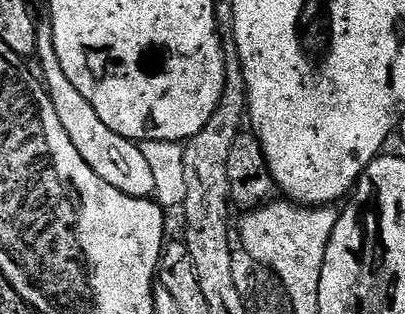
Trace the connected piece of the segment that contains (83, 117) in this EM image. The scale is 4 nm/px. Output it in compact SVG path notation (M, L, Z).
M44 22L36 29L36 55L35 59L40 60L39 75L42 83L48 89L48 97L54 102L54 110L58 114L58 122L62 122L62 130L70 134L70 142L74 142L74 150L82 154L86 166L98 174L110 186L122 190L131 196L152 196L154 190L154 177L150 171L150 165L142 154L139 143L122 138L94 114L94 106L78 94L77 88L70 83L70 78L66 78L66 73L62 70L62 62L58 62L58 54L54 50L54 34L51 23Z

